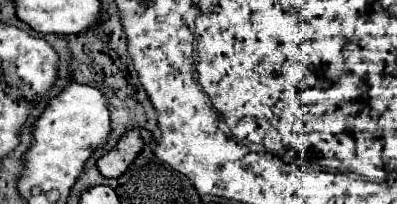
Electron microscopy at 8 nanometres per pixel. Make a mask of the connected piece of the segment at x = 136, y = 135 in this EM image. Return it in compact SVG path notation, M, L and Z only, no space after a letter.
M133 128L129 130L129 134L123 134L123 138L117 142L115 148L111 148L105 156L101 156L97 160L97 170L107 176L107 178L117 178L121 176L129 164L133 162L133 158L141 152L143 144L149 140L151 136L145 134L139 130L139 128Z

